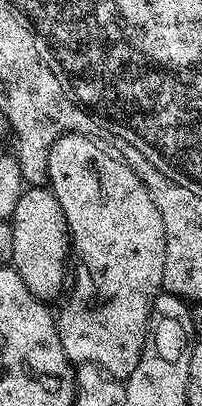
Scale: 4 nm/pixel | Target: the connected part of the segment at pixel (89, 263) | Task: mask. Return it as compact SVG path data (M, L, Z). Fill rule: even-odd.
M63 135L49 149L47 158L47 182L51 192L57 197L57 205L61 205L61 213L65 213L67 222L67 232L71 235L71 245L73 248L73 259L79 264L73 267L73 283L75 288L66 296L67 304L63 307L63 312L58 312L57 326L59 328L59 340L61 349L65 349L68 359L72 364L82 365L91 363L95 367L100 367L106 371L113 379L126 381L137 369L137 361L141 361L141 353L145 345L147 336L147 323L151 320L151 305L154 299L163 291L163 259L167 256L167 235L163 232L163 222L161 213L157 213L157 205L151 200L151 194L147 192L147 187L137 177L137 173L127 166L122 159L116 157L108 148L100 145L96 140L90 139L87 135Z

